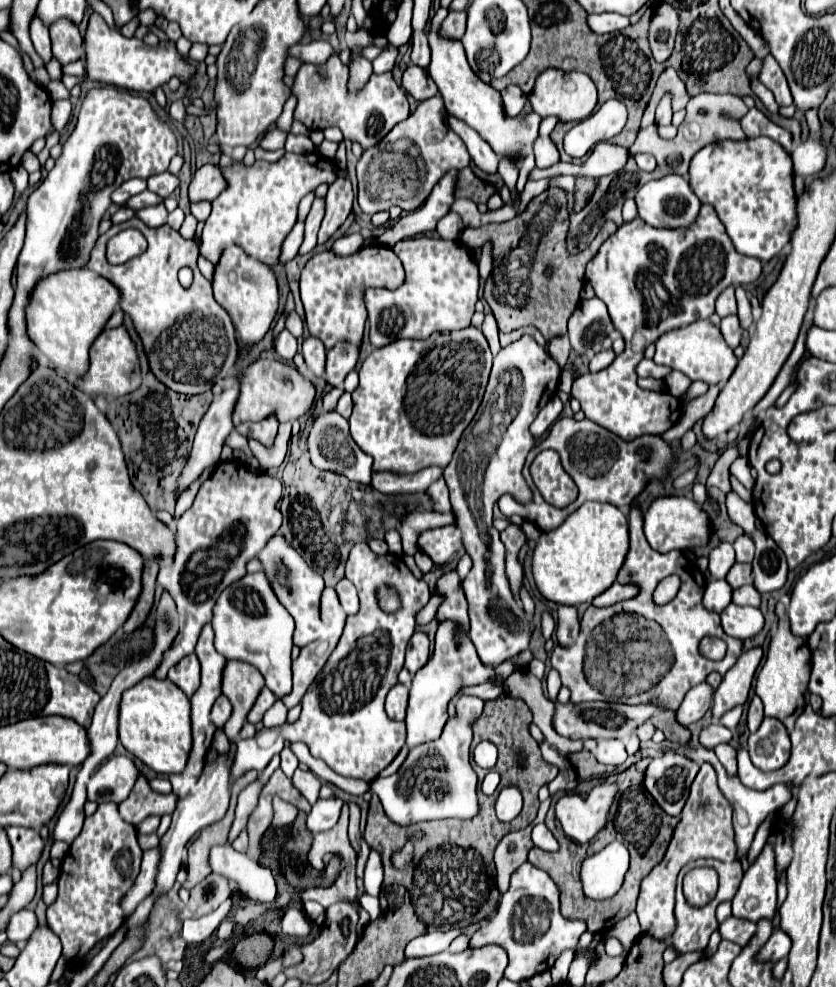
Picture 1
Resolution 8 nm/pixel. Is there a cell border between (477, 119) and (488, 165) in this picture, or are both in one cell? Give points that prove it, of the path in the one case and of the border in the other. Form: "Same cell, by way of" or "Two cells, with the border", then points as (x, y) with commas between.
Two cells, with the border (448, 115), (462, 120), (469, 128), (477, 131), (479, 136), (489, 143), (493, 152), (500, 159)

